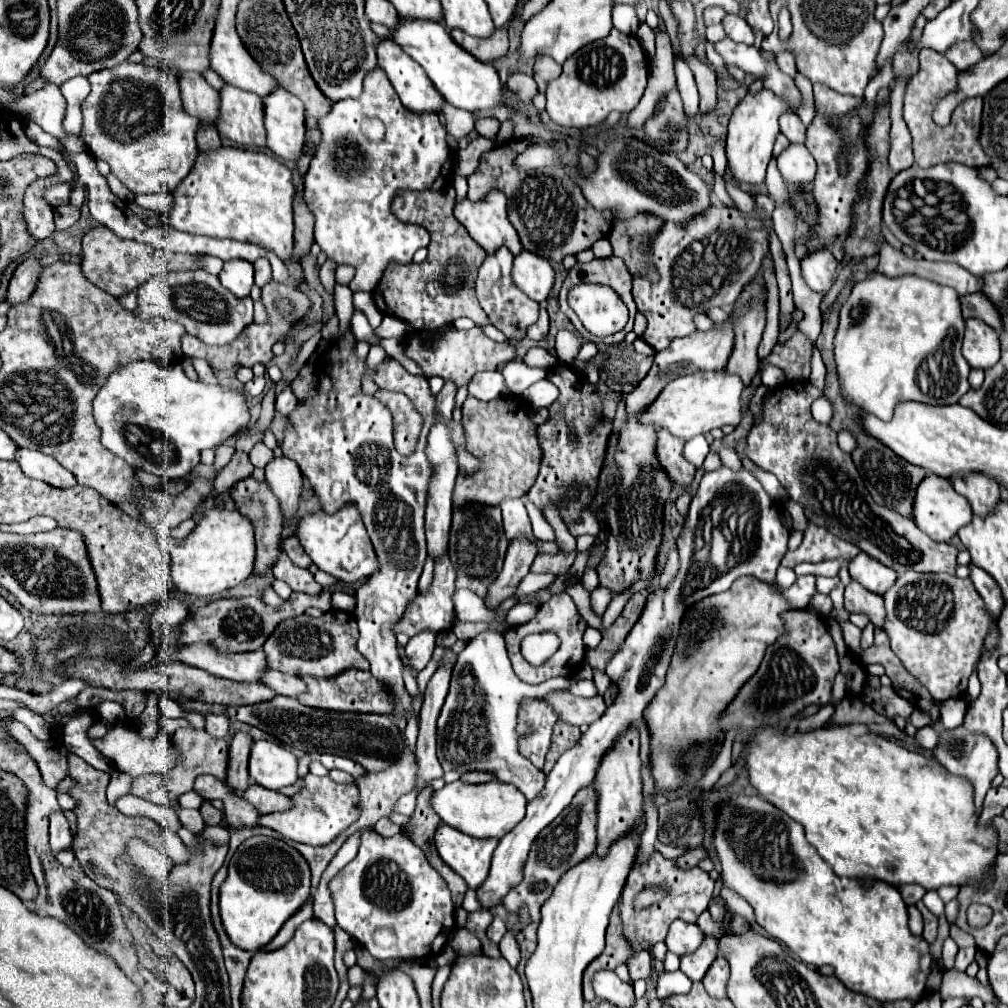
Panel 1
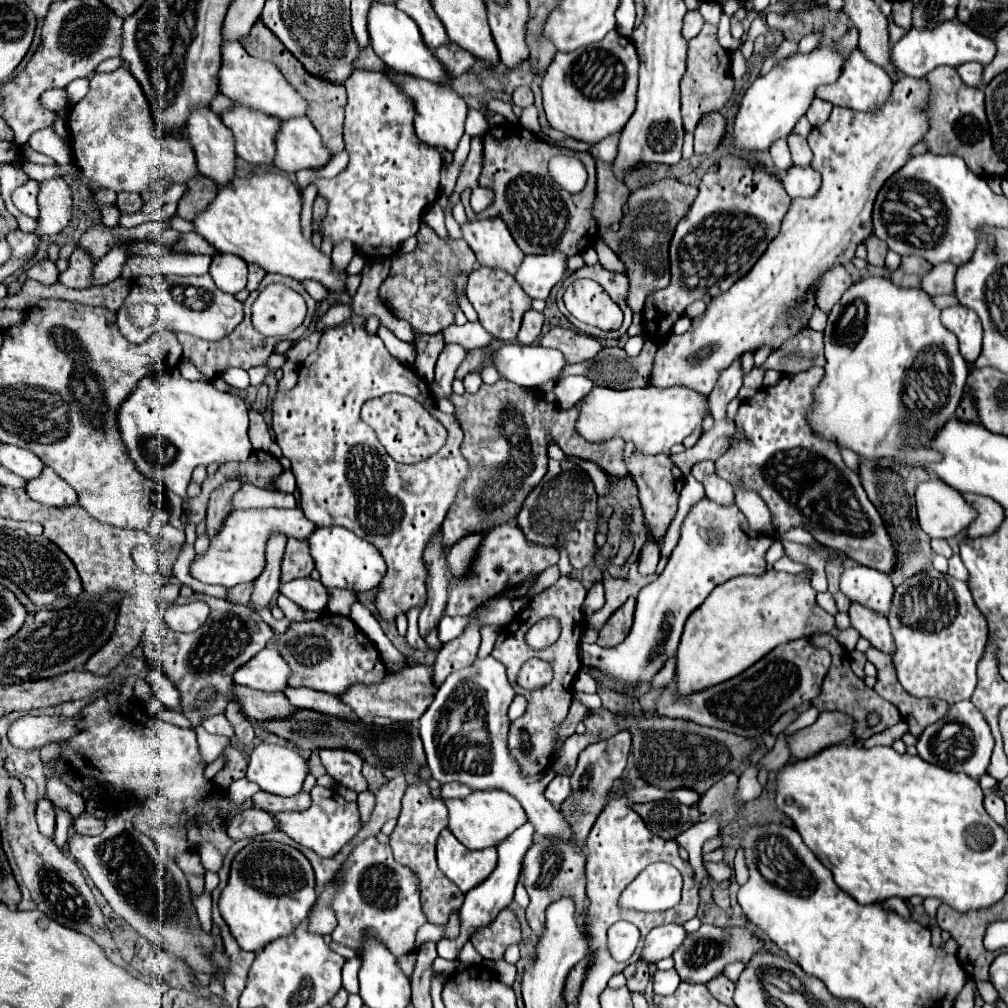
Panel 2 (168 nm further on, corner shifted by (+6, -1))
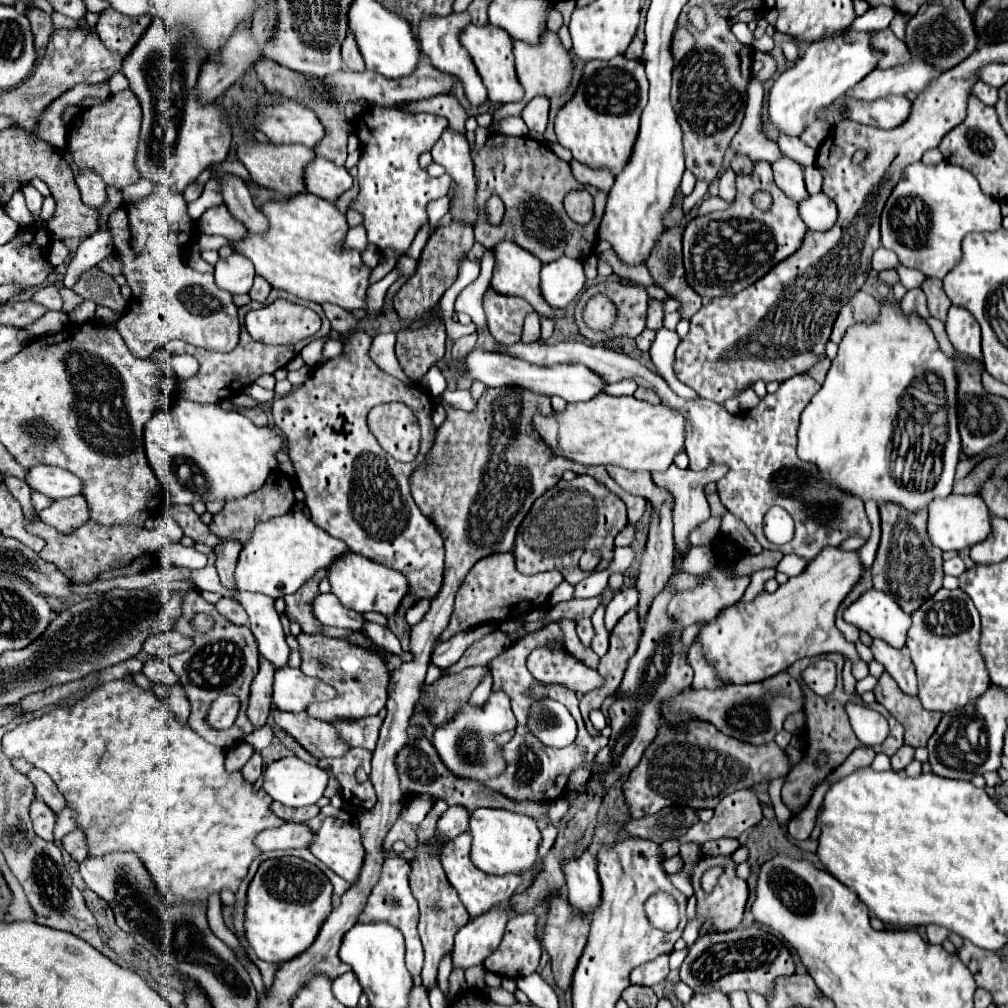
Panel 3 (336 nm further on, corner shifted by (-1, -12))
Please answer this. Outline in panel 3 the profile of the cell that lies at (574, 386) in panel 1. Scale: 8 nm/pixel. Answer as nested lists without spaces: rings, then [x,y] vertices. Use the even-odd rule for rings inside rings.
[[[577,476],[571,482],[559,480],[551,490],[537,498],[533,508],[521,522],[515,538],[513,554],[519,572],[537,574],[547,570],[559,570],[567,582],[579,584],[581,580],[591,576],[591,572],[579,570],[579,558],[591,548],[599,550],[601,554],[597,570],[605,570],[613,558],[613,540],[627,524],[625,510],[621,512],[617,504],[613,508],[603,504],[607,494],[609,490],[591,476]]]

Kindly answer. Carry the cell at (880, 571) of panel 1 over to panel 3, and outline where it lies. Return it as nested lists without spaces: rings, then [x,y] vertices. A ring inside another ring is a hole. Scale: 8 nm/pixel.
[[[875,588],[863,592],[843,612],[843,618],[865,630],[871,638],[883,638],[895,648],[905,646],[905,636],[911,626],[911,616],[897,606],[895,598]]]

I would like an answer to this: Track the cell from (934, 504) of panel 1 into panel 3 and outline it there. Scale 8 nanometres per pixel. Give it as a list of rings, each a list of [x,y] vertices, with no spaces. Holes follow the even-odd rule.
[[[949,494],[947,498],[935,498],[929,502],[927,530],[931,542],[941,550],[963,550],[987,538],[991,532],[989,510],[981,496],[975,494]]]

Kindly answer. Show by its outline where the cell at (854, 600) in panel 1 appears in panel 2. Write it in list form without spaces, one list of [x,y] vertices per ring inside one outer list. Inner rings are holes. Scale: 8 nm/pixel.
[[[852,603],[848,615],[852,619],[852,627],[860,633],[860,637],[868,639],[874,649],[894,655],[894,651],[896,651],[894,637],[892,637],[888,621],[884,617],[876,615],[874,611],[868,611],[866,607],[860,607],[858,603]]]

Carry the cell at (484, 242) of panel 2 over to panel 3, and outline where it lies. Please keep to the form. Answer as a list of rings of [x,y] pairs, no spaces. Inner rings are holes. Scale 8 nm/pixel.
[[[503,240],[493,248],[495,270],[491,286],[499,294],[525,298],[537,314],[557,318],[563,312],[549,308],[539,290],[539,270],[541,262],[521,246],[511,240]]]

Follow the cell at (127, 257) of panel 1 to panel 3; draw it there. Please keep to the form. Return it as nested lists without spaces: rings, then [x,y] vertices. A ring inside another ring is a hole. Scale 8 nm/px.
[[[63,286],[59,292],[61,292],[61,296],[63,296],[63,312],[73,310],[73,308],[81,302],[81,296],[79,296],[77,292],[73,292],[71,288],[65,288],[65,286]]]

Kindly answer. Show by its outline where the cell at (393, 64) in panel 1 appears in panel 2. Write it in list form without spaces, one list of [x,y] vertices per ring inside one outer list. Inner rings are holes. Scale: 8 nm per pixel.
[[[400,75],[406,85],[402,87],[402,91],[414,99],[416,103],[416,135],[420,137],[420,141],[432,145],[432,147],[444,147],[446,151],[454,153],[460,137],[464,135],[464,121],[466,121],[466,113],[468,107],[464,103],[464,99],[450,87],[450,85],[440,85],[440,83],[428,83],[422,79],[410,79],[408,75]]]

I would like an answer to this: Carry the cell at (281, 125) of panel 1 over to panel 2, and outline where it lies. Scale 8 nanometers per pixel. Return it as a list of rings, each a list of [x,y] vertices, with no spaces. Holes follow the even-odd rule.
[[[288,119],[276,139],[274,165],[280,171],[296,173],[300,169],[320,169],[328,165],[332,153],[322,145],[320,133],[312,127],[310,119]]]

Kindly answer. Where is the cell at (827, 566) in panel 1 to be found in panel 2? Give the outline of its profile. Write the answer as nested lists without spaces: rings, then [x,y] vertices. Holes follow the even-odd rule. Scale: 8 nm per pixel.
[[[780,557],[776,563],[774,563],[774,569],[776,571],[786,571],[786,573],[802,573],[802,571],[806,571],[806,565],[798,565],[798,563],[794,563],[792,559],[788,559],[788,557]]]

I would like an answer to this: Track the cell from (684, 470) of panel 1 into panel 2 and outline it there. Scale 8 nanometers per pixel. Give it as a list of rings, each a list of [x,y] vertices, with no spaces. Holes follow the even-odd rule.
[[[632,443],[624,445],[624,459],[622,459],[628,467],[628,473],[632,475],[634,483],[638,485],[638,495],[640,495],[640,503],[644,509],[644,521],[648,527],[648,537],[656,539],[658,543],[664,543],[666,531],[678,511],[678,497],[682,491],[682,475],[678,471],[678,467],[668,459],[668,455],[660,453],[656,457],[644,457],[644,455],[636,455]]]

